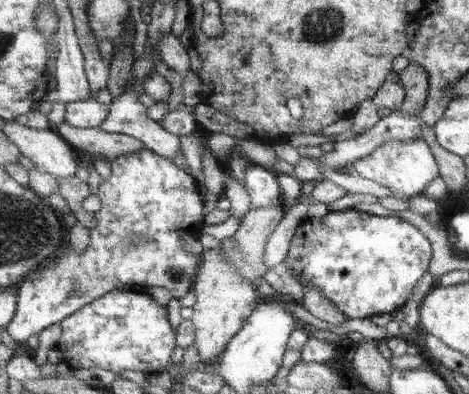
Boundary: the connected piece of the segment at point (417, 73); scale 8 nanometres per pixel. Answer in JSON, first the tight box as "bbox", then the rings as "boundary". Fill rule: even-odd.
{"bbox":[385,62,430,115],"boundary":[[[415,62],[409,63],[398,77],[405,86],[406,100],[398,109],[385,109],[385,114],[393,113],[393,111],[401,110],[403,113],[411,113],[411,115],[419,115],[426,104],[428,91],[430,88],[430,75],[425,71],[423,66]]]}

